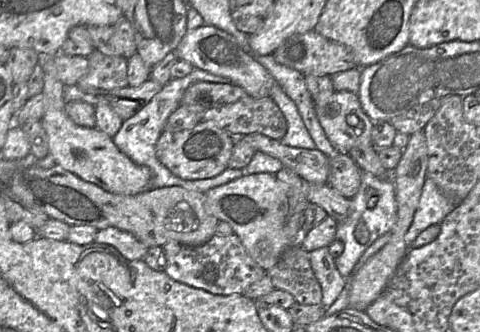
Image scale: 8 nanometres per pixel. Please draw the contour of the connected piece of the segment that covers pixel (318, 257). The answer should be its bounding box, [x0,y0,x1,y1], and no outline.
[310,246,347,308]

